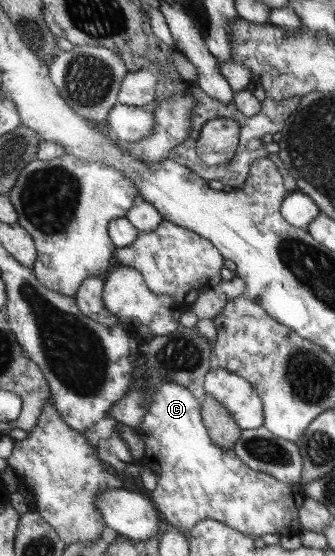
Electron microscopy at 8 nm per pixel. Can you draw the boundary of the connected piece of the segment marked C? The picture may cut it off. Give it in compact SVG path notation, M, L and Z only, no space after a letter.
M172 381L160 383L150 397L150 406L143 421L133 429L146 446L143 460L156 474L157 487L146 493L159 511L165 526L188 533L201 521L214 520L254 539L264 534L287 537L300 536L303 532L299 520L299 508L306 500L302 483L294 485L280 482L273 475L252 470L239 455L216 446L203 421L202 400L194 397L187 387Z

